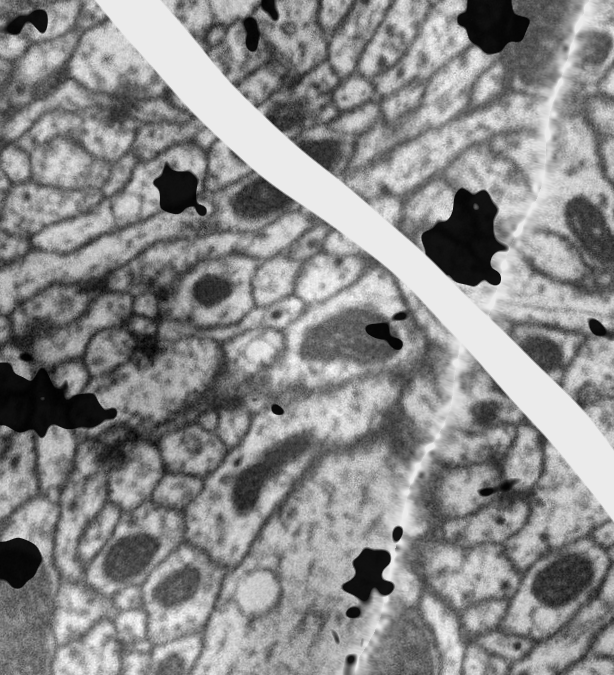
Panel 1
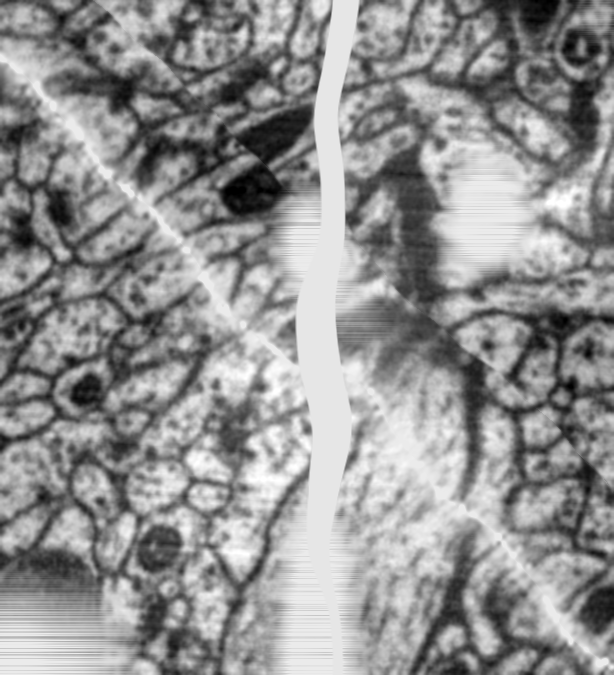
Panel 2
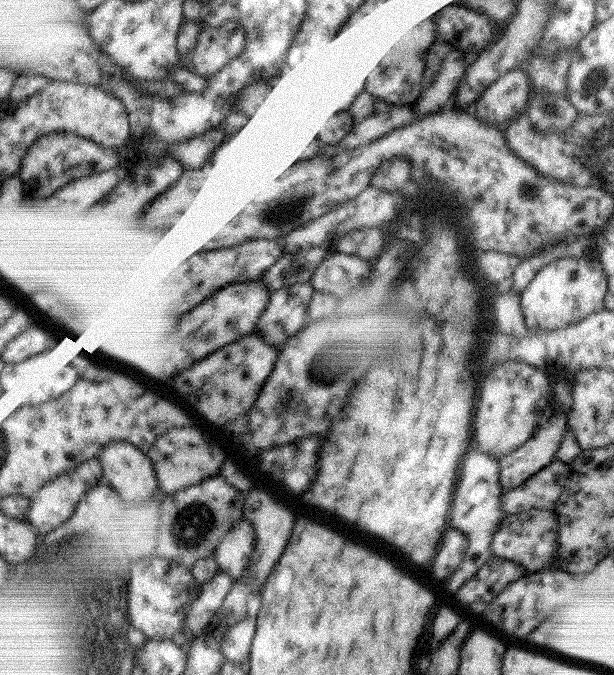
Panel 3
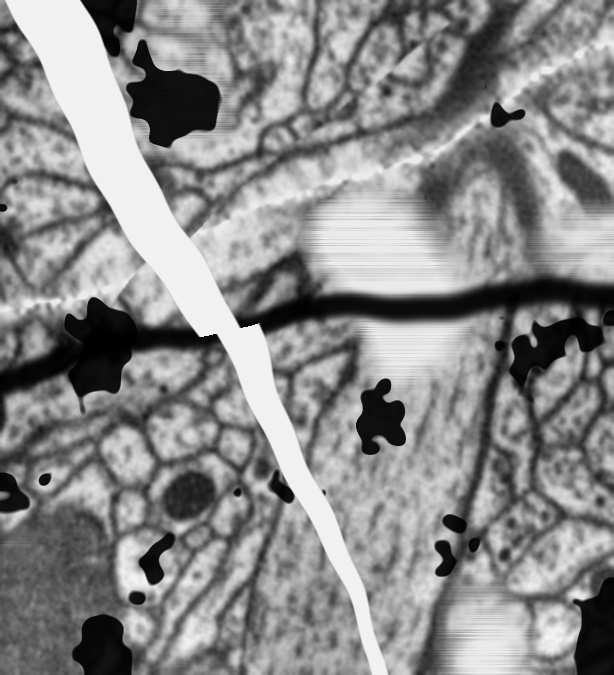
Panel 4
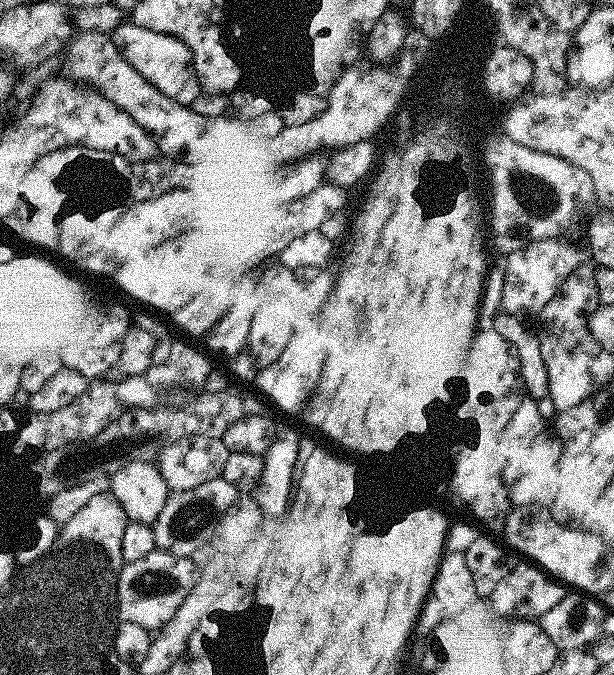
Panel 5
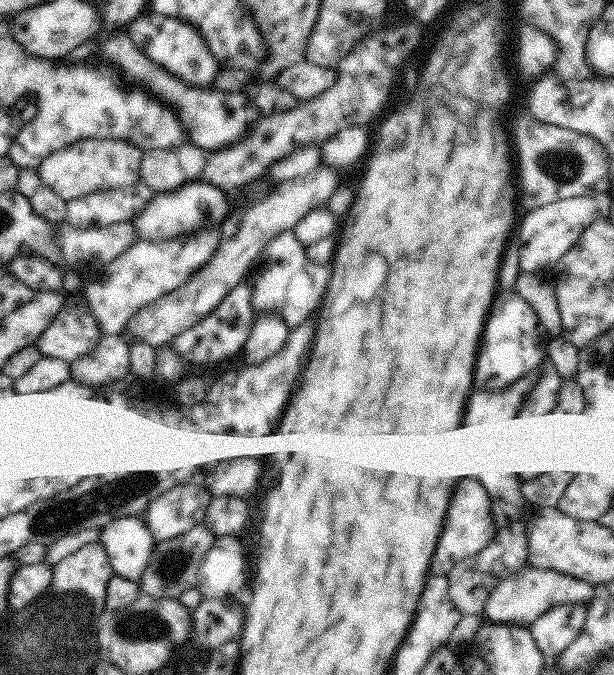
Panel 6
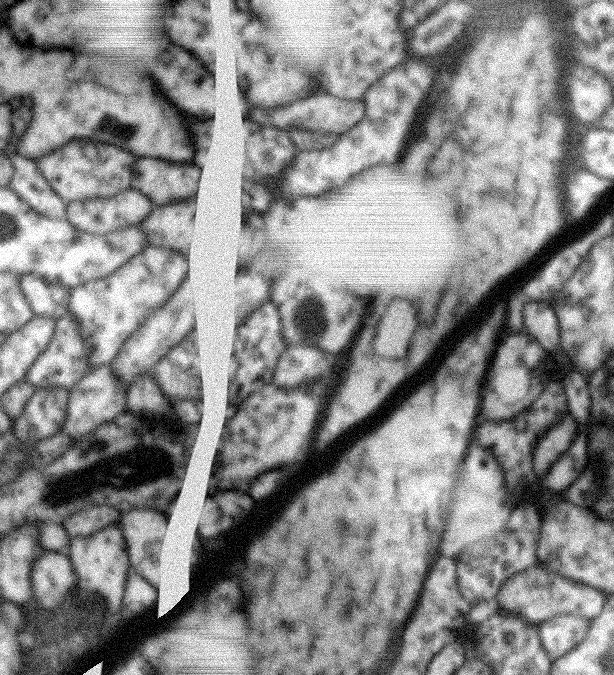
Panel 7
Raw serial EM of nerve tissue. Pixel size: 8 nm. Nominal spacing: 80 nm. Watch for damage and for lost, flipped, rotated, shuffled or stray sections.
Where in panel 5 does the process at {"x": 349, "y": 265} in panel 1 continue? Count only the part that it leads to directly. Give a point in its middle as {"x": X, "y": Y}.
{"x": 313, "y": 250}

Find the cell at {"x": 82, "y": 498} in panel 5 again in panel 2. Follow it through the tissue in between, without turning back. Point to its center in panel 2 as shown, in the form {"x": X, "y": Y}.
{"x": 15, "y": 538}

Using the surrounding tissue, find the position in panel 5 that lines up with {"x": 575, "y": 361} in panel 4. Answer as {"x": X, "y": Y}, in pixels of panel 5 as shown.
{"x": 526, "y": 416}

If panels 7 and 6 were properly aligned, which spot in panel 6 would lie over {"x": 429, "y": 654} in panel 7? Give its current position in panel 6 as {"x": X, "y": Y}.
{"x": 416, "y": 671}

